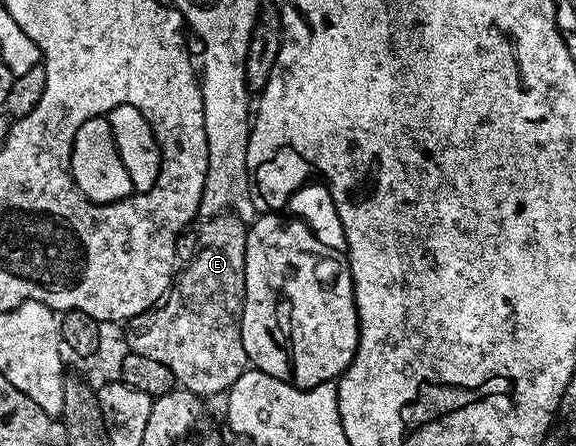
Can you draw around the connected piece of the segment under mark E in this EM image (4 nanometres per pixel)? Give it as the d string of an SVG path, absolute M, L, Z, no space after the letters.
M234 214L215 216L212 220L203 220L200 225L199 233L195 236L195 249L192 250L187 265L184 268L182 265L181 271L174 277L165 299L154 310L143 312L139 316L134 316L132 320L126 321L125 328L127 328L128 344L126 347L130 351L145 354L145 358L154 358L156 362L162 362L165 366L169 366L178 387L187 388L200 398L208 398L207 396L215 396L218 392L219 395L226 393L227 389L233 386L233 382L237 382L237 378L241 378L241 374L248 371L249 368L249 361L245 354L245 346L241 342L241 330L239 329L239 315L243 312L243 291L245 290L245 242L247 241L248 225Z

